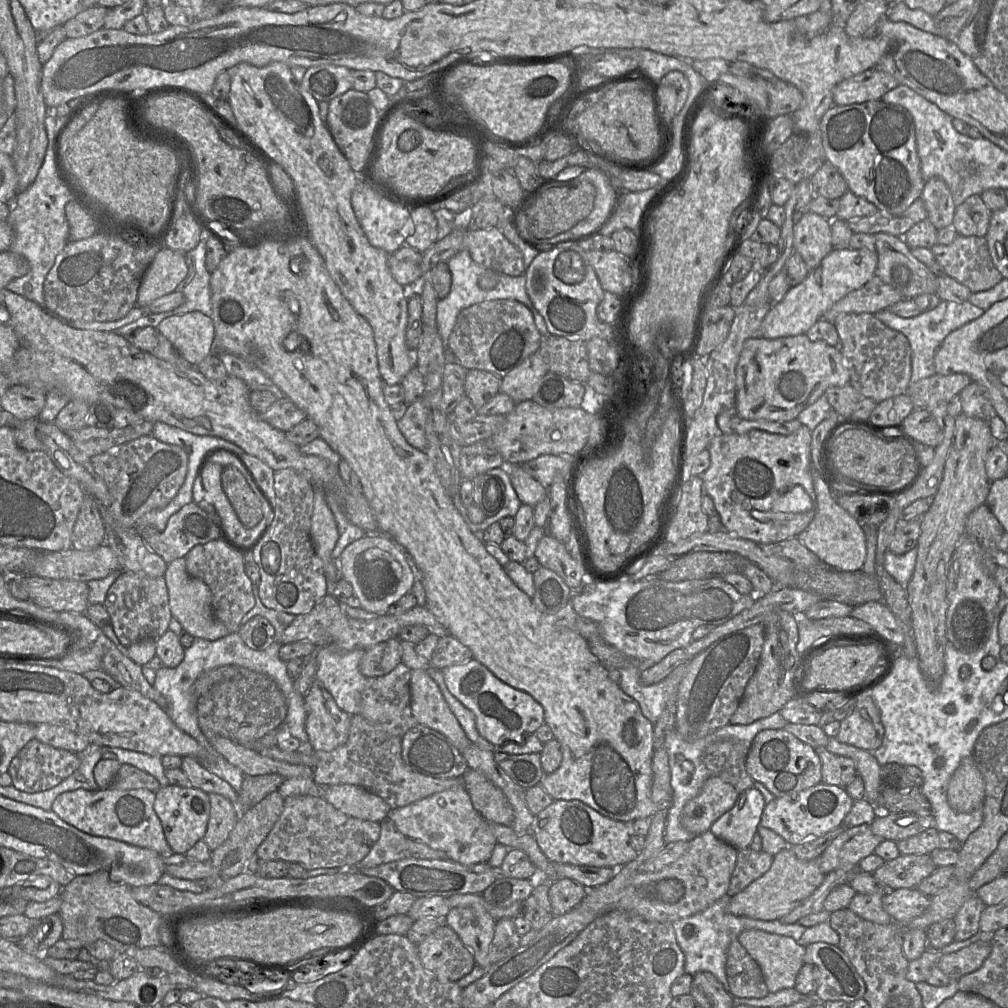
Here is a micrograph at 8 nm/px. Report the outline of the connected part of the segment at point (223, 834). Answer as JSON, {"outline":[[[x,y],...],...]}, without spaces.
{"outline":[[[208,794],[211,812],[203,840],[213,851],[228,838],[235,827],[239,818],[239,807],[220,794]]]}

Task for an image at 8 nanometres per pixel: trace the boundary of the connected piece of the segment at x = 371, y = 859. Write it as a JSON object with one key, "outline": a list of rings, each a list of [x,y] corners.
{"outline":[[[388,817],[380,822],[381,831],[378,841],[366,857],[357,865],[358,869],[373,868],[381,864],[409,858],[407,837],[400,833]]]}

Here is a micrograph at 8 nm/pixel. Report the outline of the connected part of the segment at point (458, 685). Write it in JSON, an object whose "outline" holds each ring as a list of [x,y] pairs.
{"outline":[[[475,658],[464,664],[439,670],[442,670],[445,684],[451,694],[474,713],[478,733],[495,747],[509,741],[520,741],[527,734],[535,734],[545,723],[544,708],[539,702],[527,692],[501,681]]]}

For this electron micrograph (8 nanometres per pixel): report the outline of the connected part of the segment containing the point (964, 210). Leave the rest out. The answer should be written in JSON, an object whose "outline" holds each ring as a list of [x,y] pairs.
{"outline":[[[974,194],[956,206],[951,227],[960,236],[985,237],[991,214],[992,211],[985,205],[980,195]]]}

